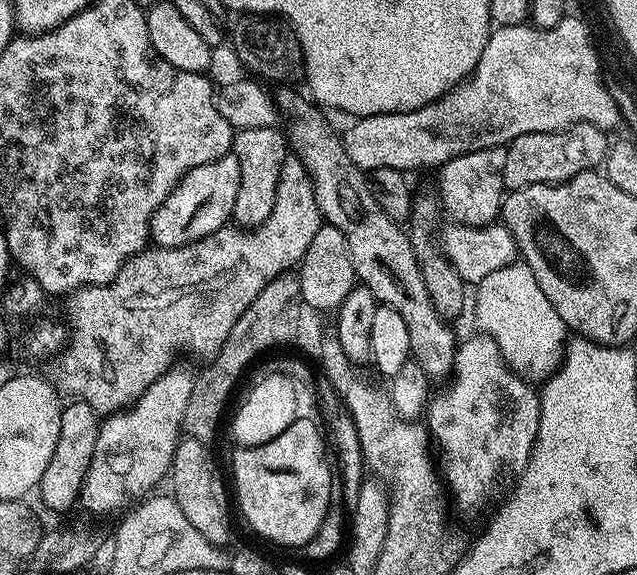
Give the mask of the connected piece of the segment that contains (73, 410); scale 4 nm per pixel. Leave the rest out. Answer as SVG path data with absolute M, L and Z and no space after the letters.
M73 400L62 409L59 420L59 444L55 444L55 454L43 471L41 483L36 493L41 494L41 502L49 510L69 510L78 505L83 480L87 468L91 468L91 456L95 456L95 440L101 431L99 416L83 400Z

